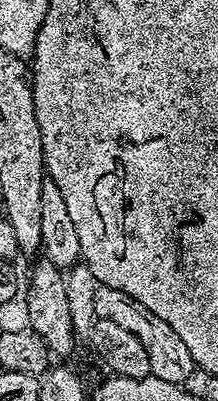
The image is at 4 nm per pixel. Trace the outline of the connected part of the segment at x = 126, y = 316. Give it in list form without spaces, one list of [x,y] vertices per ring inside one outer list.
[[[97,286],[94,293],[94,309],[97,319],[114,321],[121,329],[126,329],[134,337],[138,337],[138,341],[142,343],[142,349],[146,349],[146,357],[150,357],[150,369],[154,377],[184,385],[187,384],[190,373],[197,370],[192,351],[186,349],[182,337],[178,337],[178,333],[174,333],[174,329],[170,329],[170,325],[166,325],[162,317],[154,317],[154,313],[150,313],[146,305],[134,301],[134,297],[126,297],[126,293],[118,289]]]

